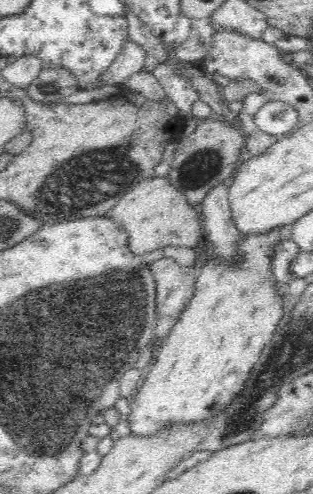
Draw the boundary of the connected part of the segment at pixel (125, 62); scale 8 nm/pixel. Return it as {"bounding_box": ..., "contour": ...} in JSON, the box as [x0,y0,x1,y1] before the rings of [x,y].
{"bounding_box":[101,39,146,86],"contour":[[[129,39],[122,52],[116,56],[116,60],[101,74],[101,84],[114,86],[114,84],[125,84],[127,78],[136,74],[144,66],[146,51]]]}

